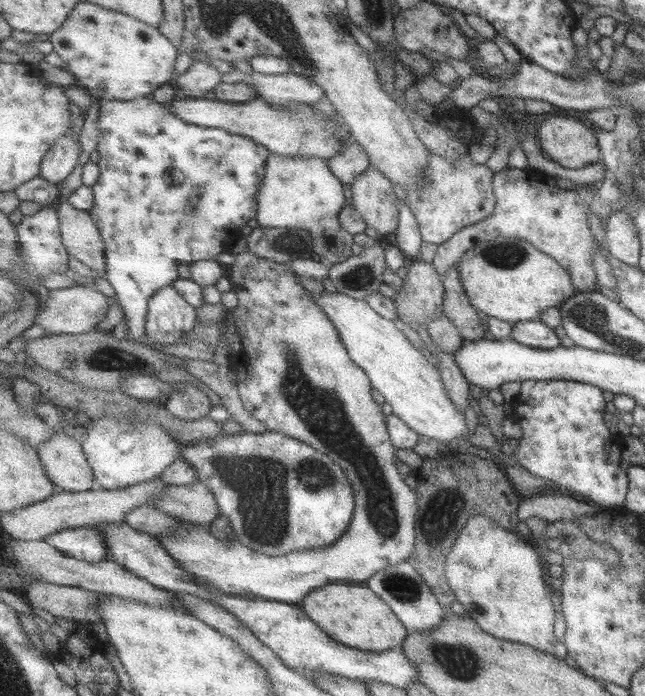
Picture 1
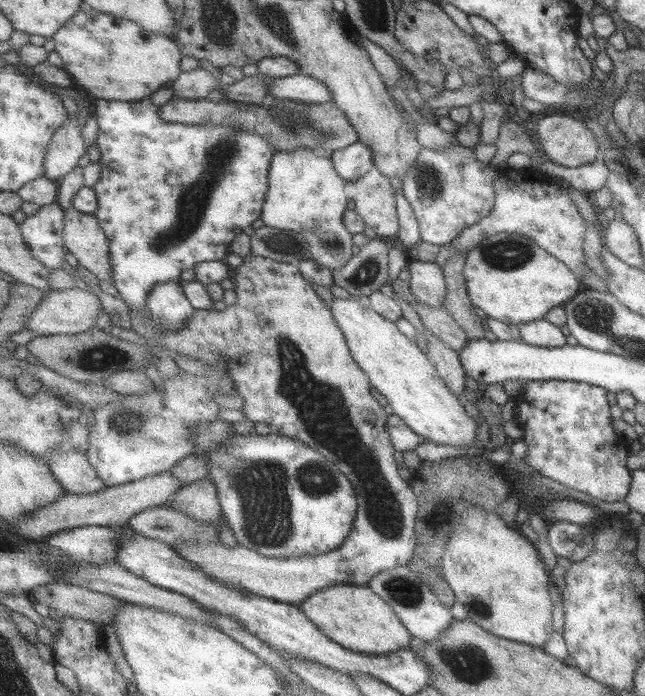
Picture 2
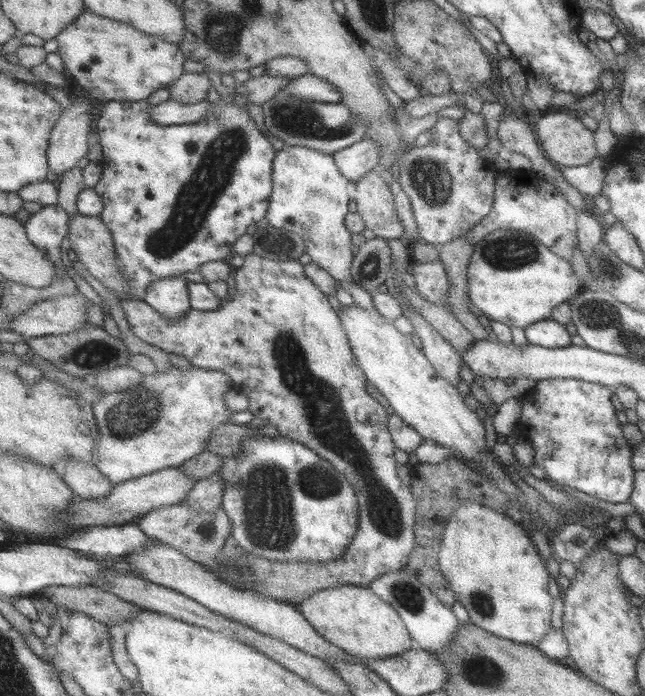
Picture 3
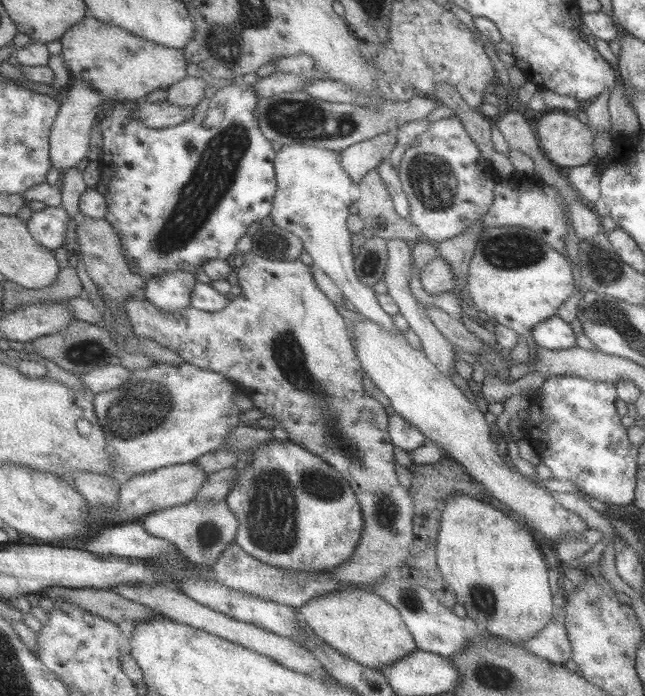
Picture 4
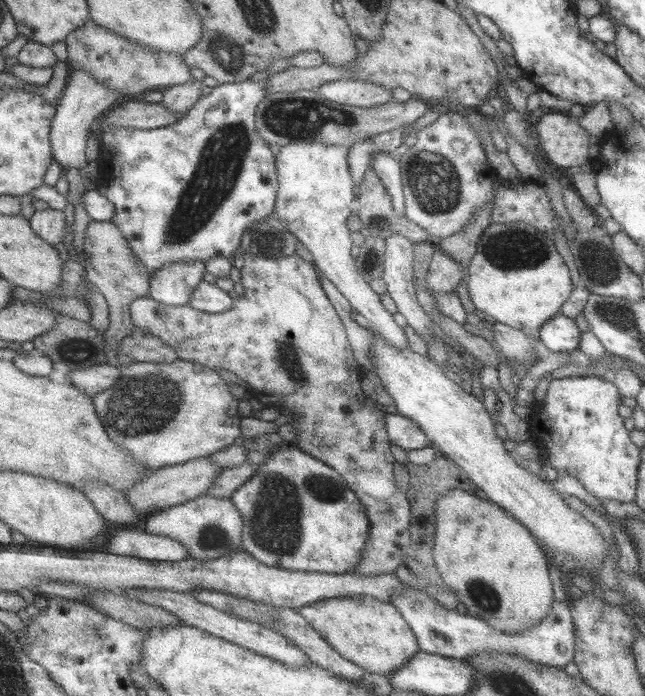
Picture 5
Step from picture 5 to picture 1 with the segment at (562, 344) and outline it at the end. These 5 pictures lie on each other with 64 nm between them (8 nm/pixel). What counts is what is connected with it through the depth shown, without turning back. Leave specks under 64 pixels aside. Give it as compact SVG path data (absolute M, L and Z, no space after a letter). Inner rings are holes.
M541 321L515 323L511 330L511 339L529 348L548 350L560 346L554 330Z

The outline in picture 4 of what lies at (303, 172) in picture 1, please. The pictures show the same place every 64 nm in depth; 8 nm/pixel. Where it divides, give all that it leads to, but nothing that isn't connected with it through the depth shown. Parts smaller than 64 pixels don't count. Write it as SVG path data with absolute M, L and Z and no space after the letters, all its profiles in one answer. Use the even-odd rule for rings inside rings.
M300 143L284 145L278 152L275 166L278 189L270 214L273 222L302 238L313 266L319 266L329 274L361 316L369 317L369 320L389 332L401 334L395 328L391 315L379 302L375 290L355 274L355 254L351 250L353 232L349 230L348 218L351 204L356 204L357 184L343 168L340 151Z

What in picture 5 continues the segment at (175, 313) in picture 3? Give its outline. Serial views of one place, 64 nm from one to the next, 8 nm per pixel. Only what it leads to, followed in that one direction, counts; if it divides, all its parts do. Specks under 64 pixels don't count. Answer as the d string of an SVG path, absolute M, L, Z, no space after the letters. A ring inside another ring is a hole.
M205 260L168 264L152 275L150 297L167 306L189 305L205 271Z

